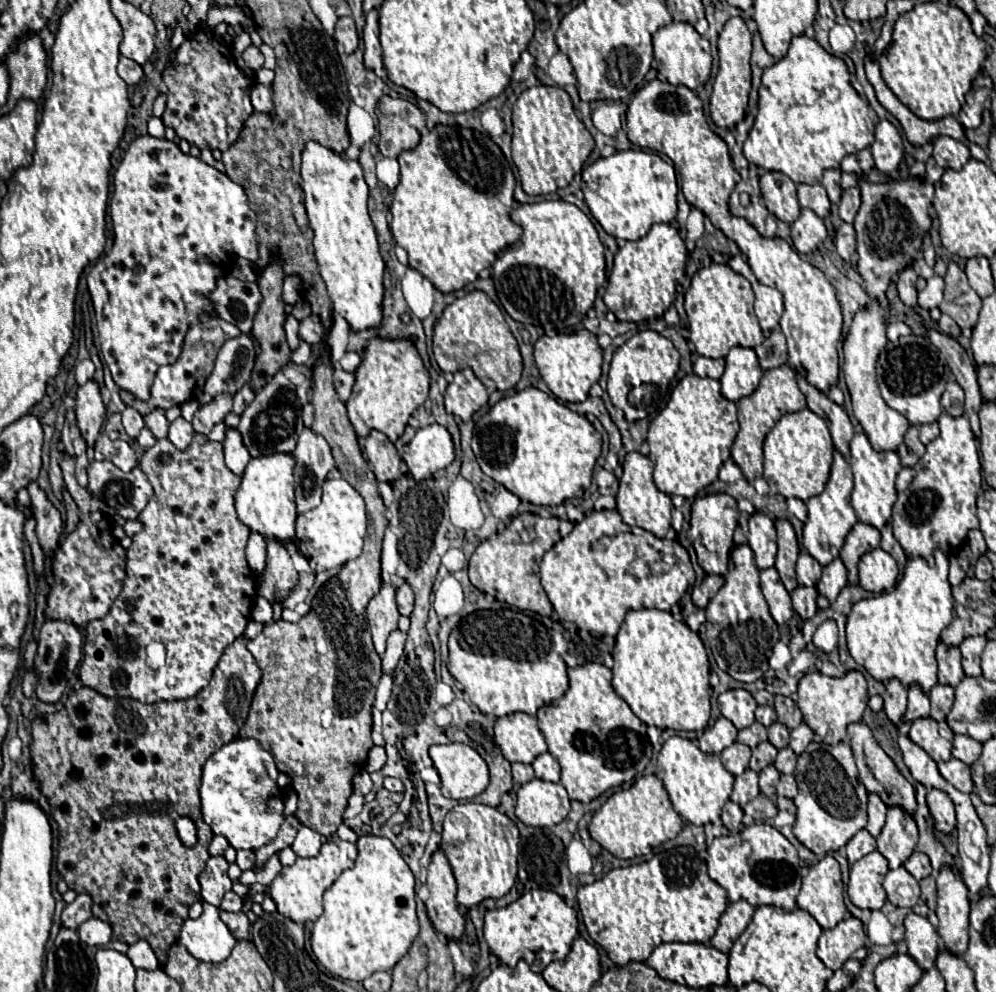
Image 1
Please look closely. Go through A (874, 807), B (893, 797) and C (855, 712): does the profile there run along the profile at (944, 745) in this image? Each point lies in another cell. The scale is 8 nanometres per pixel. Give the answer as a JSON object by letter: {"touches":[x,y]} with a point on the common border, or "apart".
{"A":"apart","B":"apart","C":"apart"}

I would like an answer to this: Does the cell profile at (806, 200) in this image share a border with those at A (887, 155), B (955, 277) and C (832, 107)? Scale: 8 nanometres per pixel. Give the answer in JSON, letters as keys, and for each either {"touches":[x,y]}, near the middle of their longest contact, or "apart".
{"A":"apart","B":"apart","C":{"touches":[808,183]}}

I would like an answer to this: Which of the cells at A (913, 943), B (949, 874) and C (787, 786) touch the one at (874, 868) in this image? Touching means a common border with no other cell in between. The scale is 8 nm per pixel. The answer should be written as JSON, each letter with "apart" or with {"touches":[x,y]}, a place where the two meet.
{"A":"apart","B":"apart","C":"apart"}

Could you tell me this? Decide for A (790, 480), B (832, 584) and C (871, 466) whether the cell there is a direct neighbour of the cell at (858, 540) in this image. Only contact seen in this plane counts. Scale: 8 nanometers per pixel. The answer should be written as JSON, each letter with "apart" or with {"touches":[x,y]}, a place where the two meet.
{"A":"apart","B":{"touches":[845,567]},"C":{"touches":[870,524]}}

